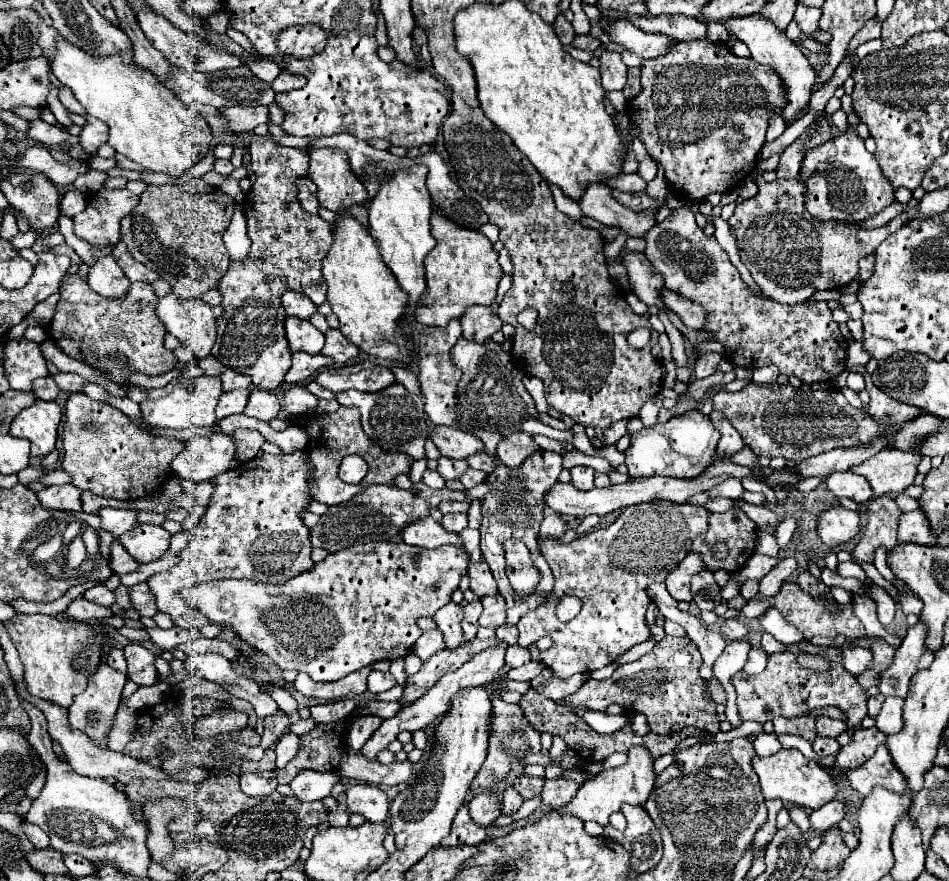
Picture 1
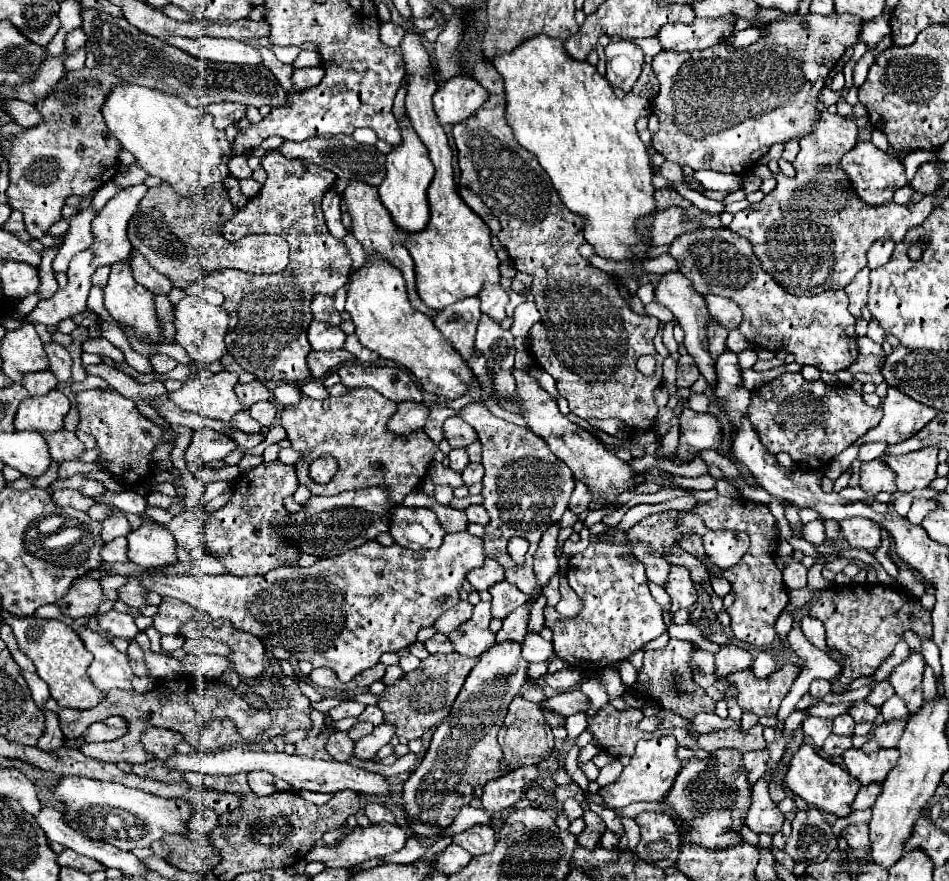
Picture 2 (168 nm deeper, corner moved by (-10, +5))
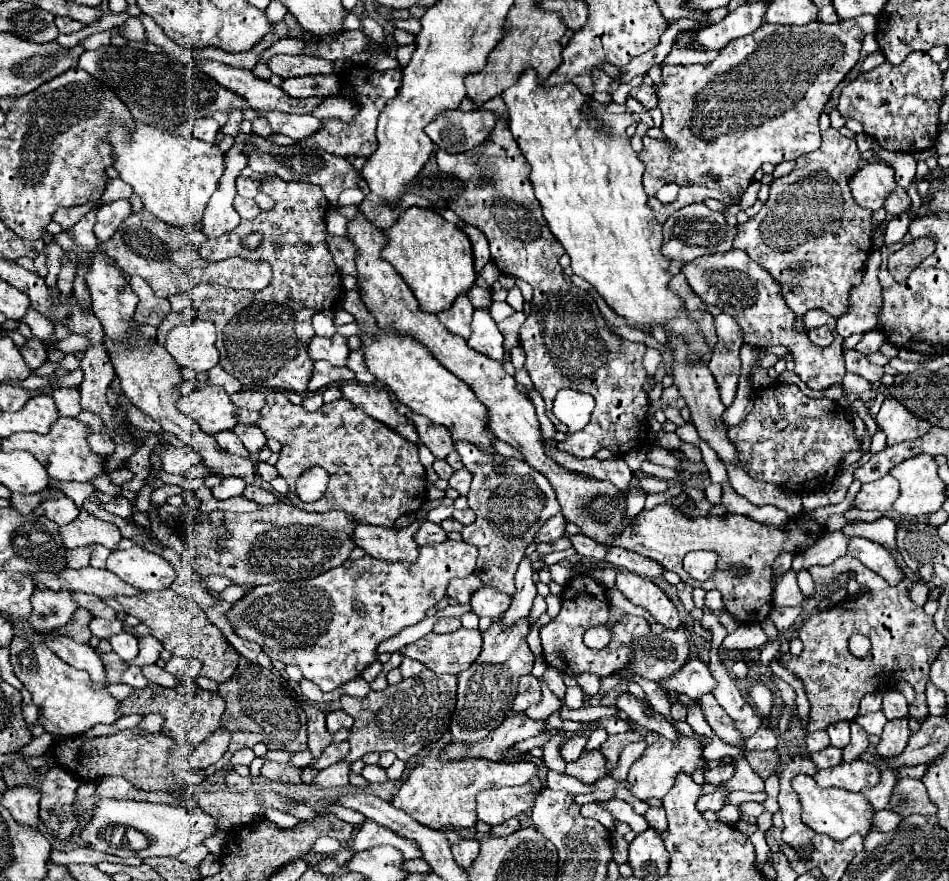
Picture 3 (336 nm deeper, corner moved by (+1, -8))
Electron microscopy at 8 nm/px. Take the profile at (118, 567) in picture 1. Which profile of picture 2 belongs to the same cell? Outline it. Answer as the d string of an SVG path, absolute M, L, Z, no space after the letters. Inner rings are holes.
M114 538L102 548L104 562L128 562L128 544L126 538Z

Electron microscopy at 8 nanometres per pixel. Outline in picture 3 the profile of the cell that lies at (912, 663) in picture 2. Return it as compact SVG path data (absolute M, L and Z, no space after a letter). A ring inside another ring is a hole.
M895 689L885 691L883 693L883 713L885 713L885 717L889 721L905 717L907 715L907 701L905 701L905 697L899 691L895 691Z

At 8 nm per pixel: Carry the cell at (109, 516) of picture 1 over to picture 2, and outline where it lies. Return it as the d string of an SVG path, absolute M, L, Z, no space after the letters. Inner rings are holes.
M108 504L108 508L112 508L112 514L108 518L104 518L104 522L102 522L102 540L110 542L118 536L128 536L130 534L130 522L126 520L124 512L112 504Z

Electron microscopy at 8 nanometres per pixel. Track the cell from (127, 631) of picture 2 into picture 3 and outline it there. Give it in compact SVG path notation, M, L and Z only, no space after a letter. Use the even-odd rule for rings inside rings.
M119 633L109 637L109 643L113 647L113 651L123 659L123 661L131 661L137 657L139 649L137 649L137 637L129 635L129 633Z

